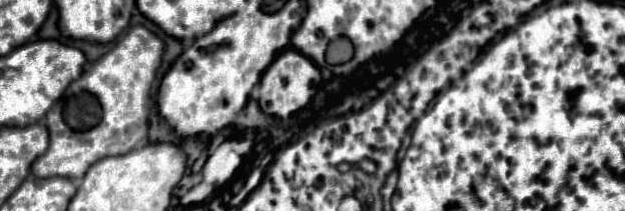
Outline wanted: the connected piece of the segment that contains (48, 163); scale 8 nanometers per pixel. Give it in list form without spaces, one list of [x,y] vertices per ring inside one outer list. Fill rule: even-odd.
[[[139,24],[129,28],[113,50],[97,62],[87,64],[83,76],[69,84],[63,98],[45,116],[45,124],[49,126],[49,148],[45,156],[33,162],[33,174],[37,178],[63,176],[77,182],[93,162],[109,154],[125,154],[147,138],[149,94],[163,52],[165,42]]]

